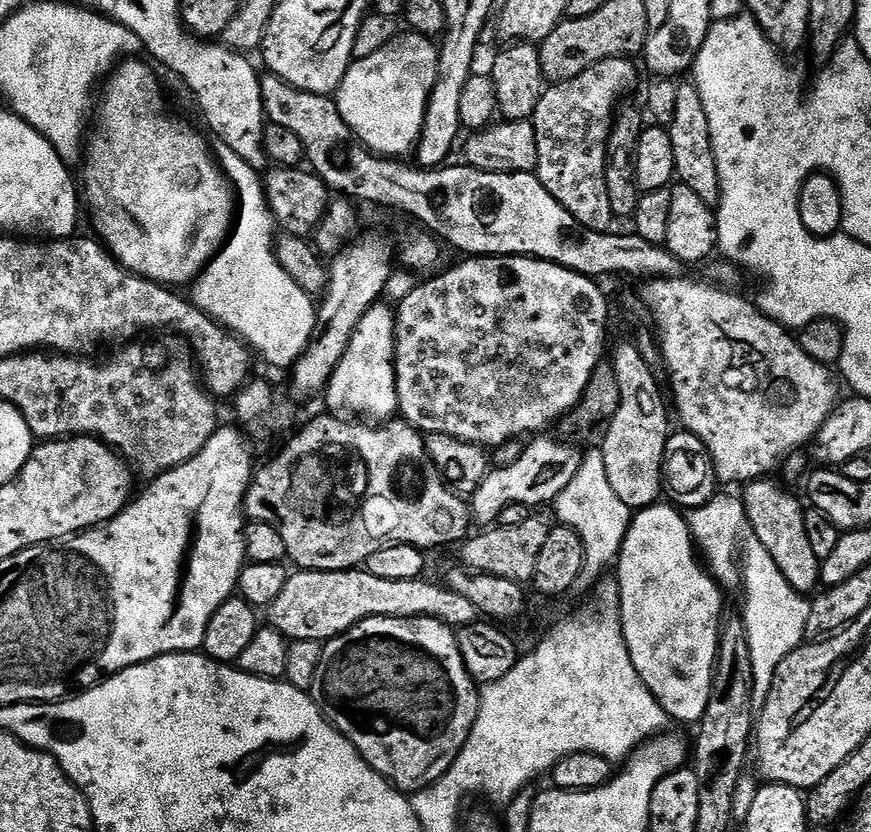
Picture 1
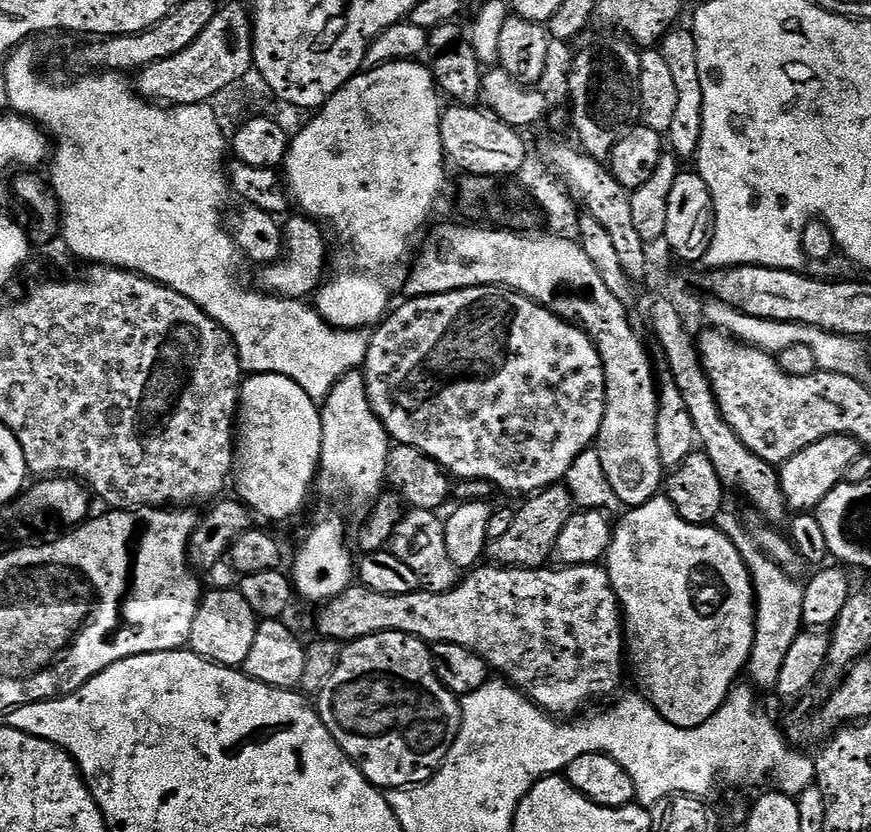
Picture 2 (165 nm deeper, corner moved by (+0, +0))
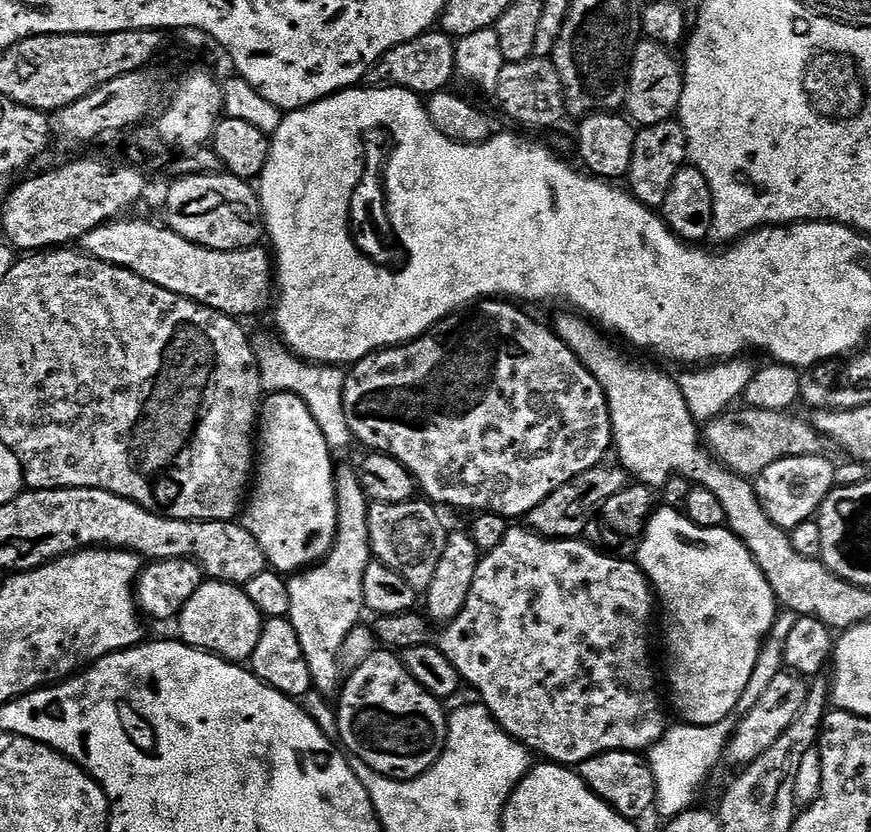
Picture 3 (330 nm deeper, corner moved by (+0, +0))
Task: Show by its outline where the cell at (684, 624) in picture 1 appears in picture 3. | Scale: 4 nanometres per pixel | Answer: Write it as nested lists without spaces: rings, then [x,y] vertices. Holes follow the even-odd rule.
[[[667,506],[657,507],[653,511],[652,517],[648,519],[648,525],[644,528],[644,536],[635,550],[634,560],[644,571],[644,577],[647,578],[648,583],[652,585],[659,615],[660,612],[664,615],[664,648],[668,651],[668,692],[672,695],[672,704],[676,707],[677,714],[680,715],[679,719],[683,723],[694,726],[714,726],[723,719],[731,717],[737,711],[739,699],[742,698],[746,684],[754,671],[755,663],[758,662],[760,648],[767,639],[772,624],[776,621],[778,605],[775,594],[770,590],[770,582],[766,582],[762,570],[758,570],[750,550],[746,550],[744,543],[728,527],[703,528],[690,522],[690,518],[684,515],[681,509]]]

